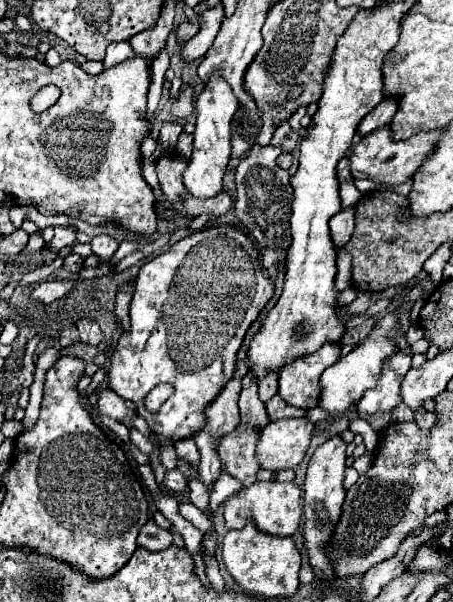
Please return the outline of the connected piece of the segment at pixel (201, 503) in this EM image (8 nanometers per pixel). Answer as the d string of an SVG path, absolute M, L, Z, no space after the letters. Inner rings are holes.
M196 476L194 480L190 480L190 502L194 506L198 506L208 518L210 518L210 512L208 512L208 498L210 498L210 492L208 488L200 482L200 476Z

